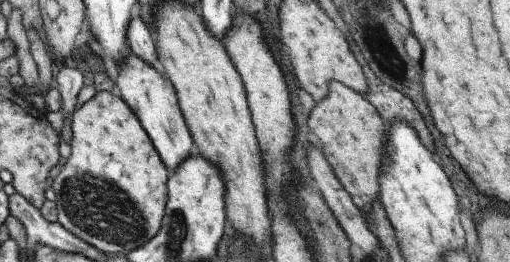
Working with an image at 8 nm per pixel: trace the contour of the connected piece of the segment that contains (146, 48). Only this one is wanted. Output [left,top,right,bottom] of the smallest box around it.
[127,16,168,78]

